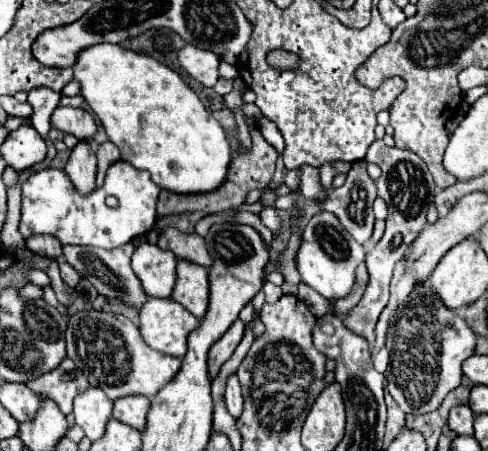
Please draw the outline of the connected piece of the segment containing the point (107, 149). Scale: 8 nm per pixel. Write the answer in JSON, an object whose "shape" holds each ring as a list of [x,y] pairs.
{"shape":[[[107,141],[107,143],[99,145],[99,149],[97,149],[97,161],[99,161],[99,163],[97,163],[97,177],[95,177],[97,187],[101,187],[101,185],[103,185],[103,177],[105,177],[107,167],[109,167],[111,163],[119,161],[119,159],[121,159],[119,149],[117,149],[111,141]]]}

